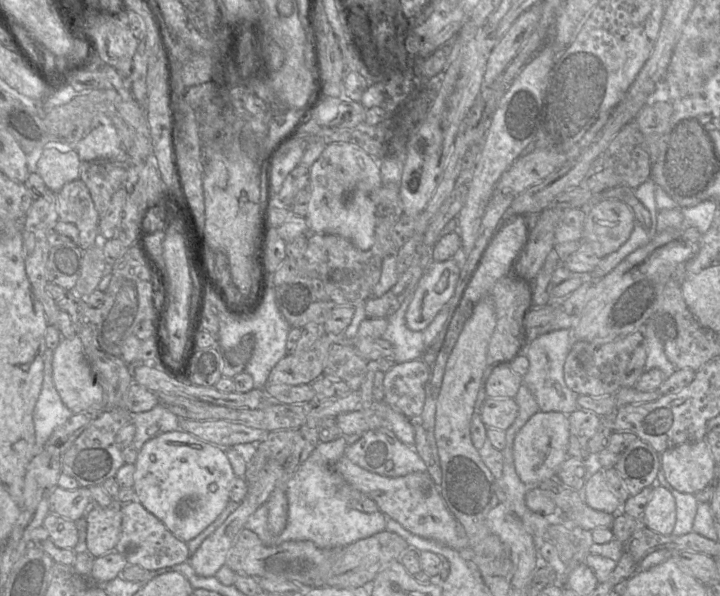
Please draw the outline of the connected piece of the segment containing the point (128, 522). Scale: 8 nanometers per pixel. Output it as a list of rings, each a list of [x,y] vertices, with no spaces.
[[[138,500],[121,505],[122,525],[114,551],[120,553],[129,565],[138,565],[148,571],[173,566],[189,560],[186,542],[177,539],[166,526]]]

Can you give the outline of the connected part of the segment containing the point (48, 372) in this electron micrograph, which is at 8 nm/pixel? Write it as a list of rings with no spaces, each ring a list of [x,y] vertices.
[[[53,349],[44,352],[44,377],[42,388],[33,411],[33,422],[37,444],[37,454],[53,430],[65,423],[73,413],[62,402],[53,383]]]

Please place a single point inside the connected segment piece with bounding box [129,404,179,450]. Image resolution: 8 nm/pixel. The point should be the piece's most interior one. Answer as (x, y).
(148, 424)

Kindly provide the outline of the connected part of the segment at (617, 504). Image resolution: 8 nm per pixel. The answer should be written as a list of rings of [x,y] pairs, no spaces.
[[[604,470],[592,474],[582,493],[584,502],[593,509],[613,514],[614,517],[624,514],[622,507],[625,502],[621,502],[609,489]]]

